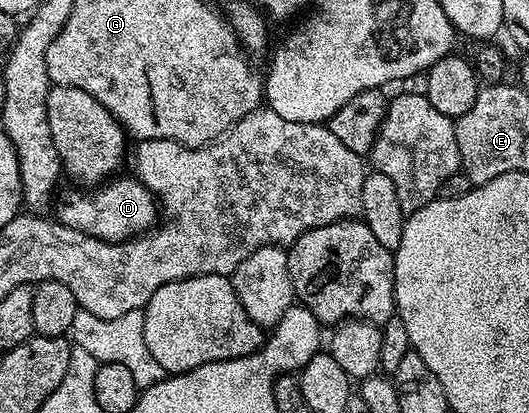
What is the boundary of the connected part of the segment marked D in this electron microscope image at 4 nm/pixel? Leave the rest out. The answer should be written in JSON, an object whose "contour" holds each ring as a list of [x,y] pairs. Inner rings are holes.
{"contour":[[[134,176],[120,177],[100,187],[69,187],[73,189],[65,190],[62,188],[55,197],[56,220],[60,224],[91,235],[100,241],[127,241],[130,237],[149,232],[159,221],[156,197]]]}

